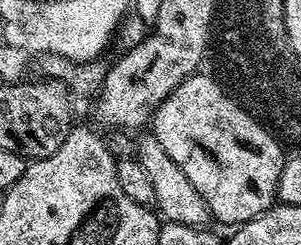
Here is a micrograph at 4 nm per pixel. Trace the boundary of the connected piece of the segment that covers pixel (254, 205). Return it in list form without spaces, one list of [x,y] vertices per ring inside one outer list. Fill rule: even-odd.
[[[203,73],[186,78],[159,105],[153,115],[153,133],[173,164],[189,176],[189,184],[197,188],[211,209],[212,219],[242,224],[276,205],[284,147],[264,123],[248,114],[218,81]]]

